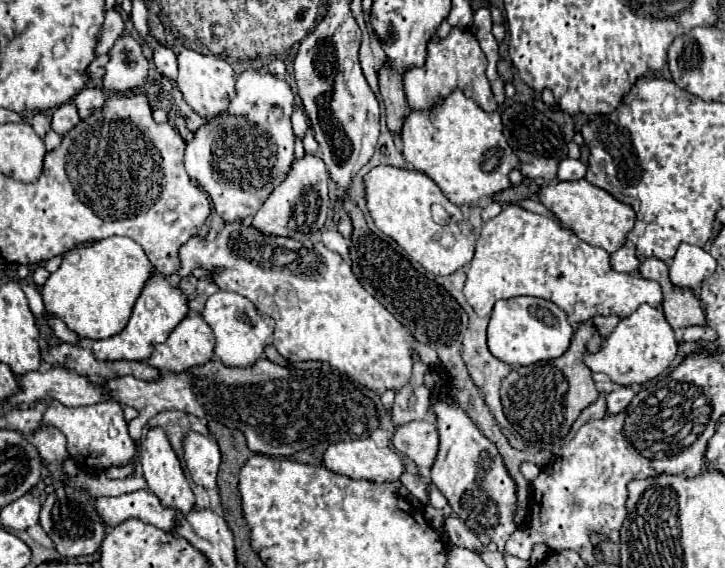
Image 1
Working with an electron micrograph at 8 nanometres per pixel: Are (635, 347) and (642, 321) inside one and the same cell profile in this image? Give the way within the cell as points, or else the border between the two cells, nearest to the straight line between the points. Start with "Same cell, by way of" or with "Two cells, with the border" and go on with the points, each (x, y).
Same cell, by way of (643, 335)

